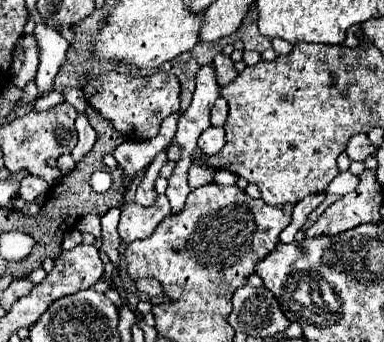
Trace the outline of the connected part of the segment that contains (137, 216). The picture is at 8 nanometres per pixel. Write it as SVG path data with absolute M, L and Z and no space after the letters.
M159 195L151 207L137 205L129 201L121 207L119 219L119 237L123 245L133 243L135 239L147 239L153 235L155 227L171 213L171 205L165 195Z

